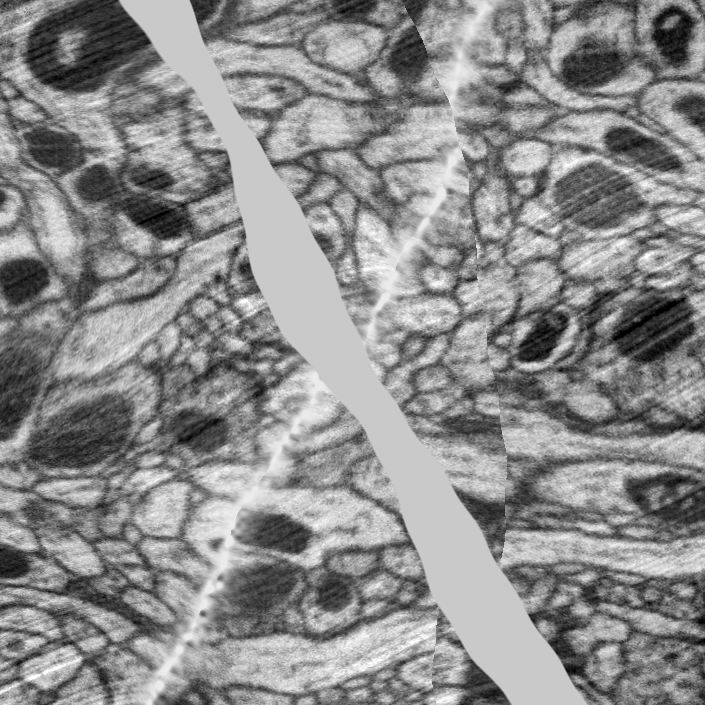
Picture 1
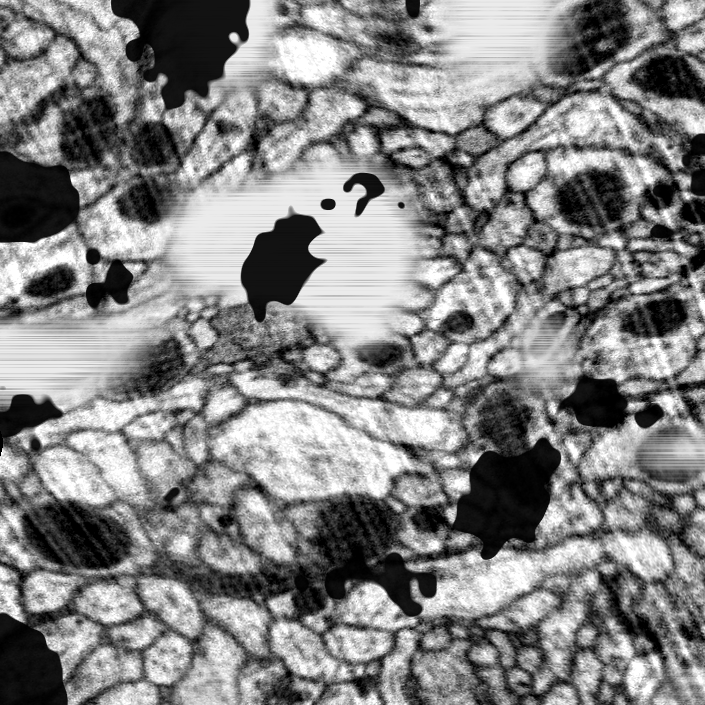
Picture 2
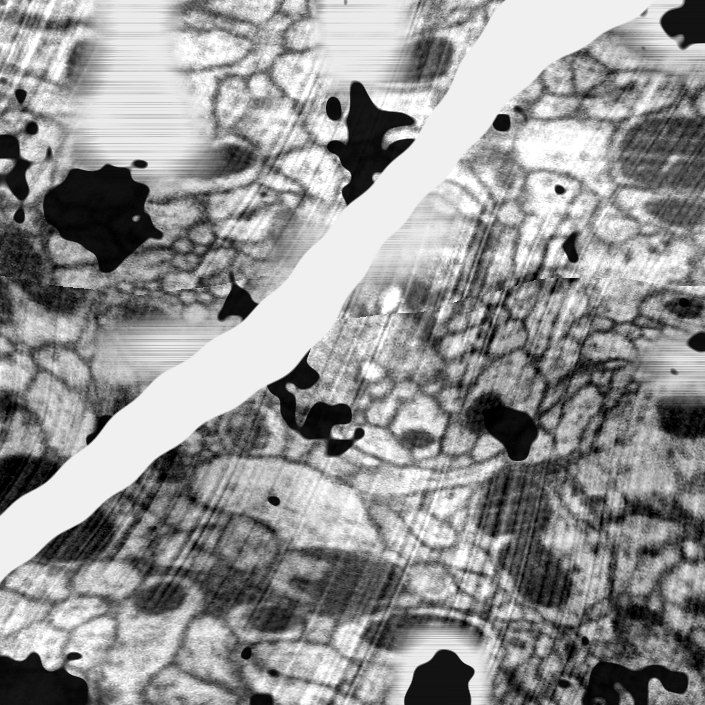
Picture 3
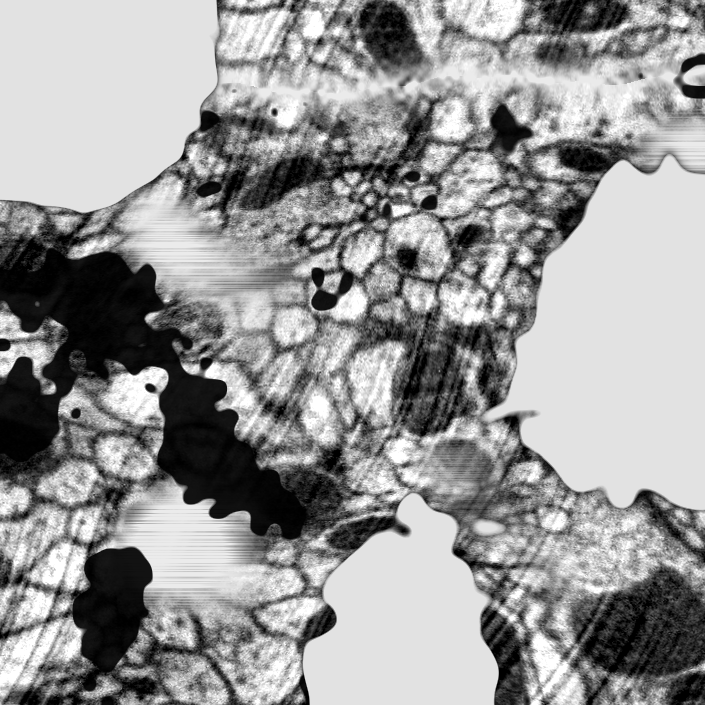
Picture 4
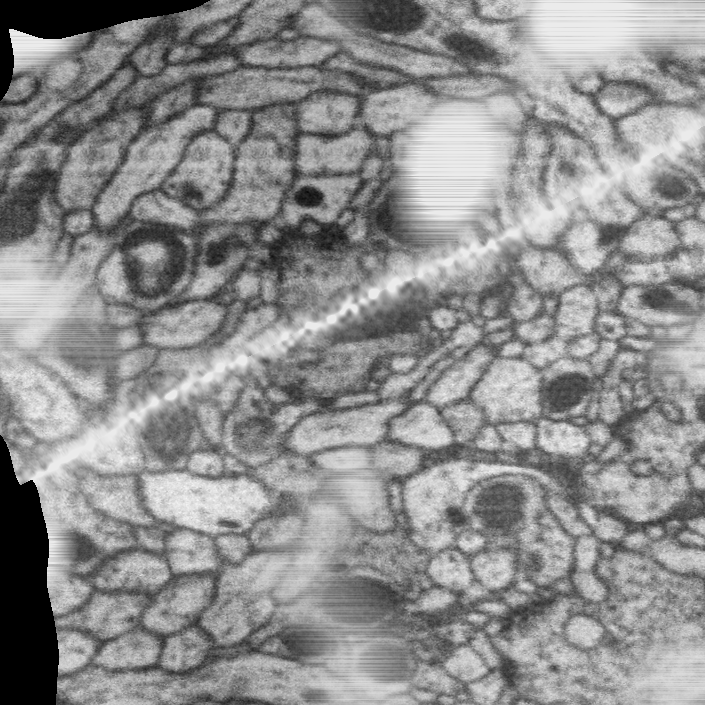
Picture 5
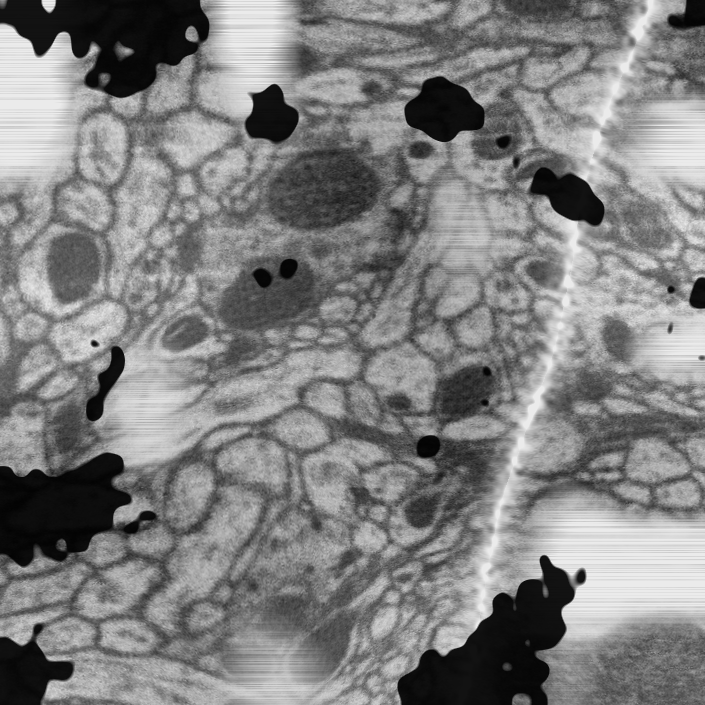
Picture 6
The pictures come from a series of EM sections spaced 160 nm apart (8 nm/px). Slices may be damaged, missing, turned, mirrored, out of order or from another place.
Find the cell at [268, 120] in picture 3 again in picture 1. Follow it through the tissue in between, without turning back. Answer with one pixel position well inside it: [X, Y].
[358, 178]

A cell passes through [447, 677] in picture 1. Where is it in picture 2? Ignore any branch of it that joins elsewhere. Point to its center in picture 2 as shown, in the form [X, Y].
[558, 635]

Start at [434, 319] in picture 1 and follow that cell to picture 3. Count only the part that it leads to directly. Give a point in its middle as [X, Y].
[509, 336]

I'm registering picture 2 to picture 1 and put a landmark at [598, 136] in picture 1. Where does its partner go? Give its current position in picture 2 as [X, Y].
[584, 129]

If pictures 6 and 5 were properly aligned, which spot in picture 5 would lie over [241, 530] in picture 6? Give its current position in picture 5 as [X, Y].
[322, 538]

